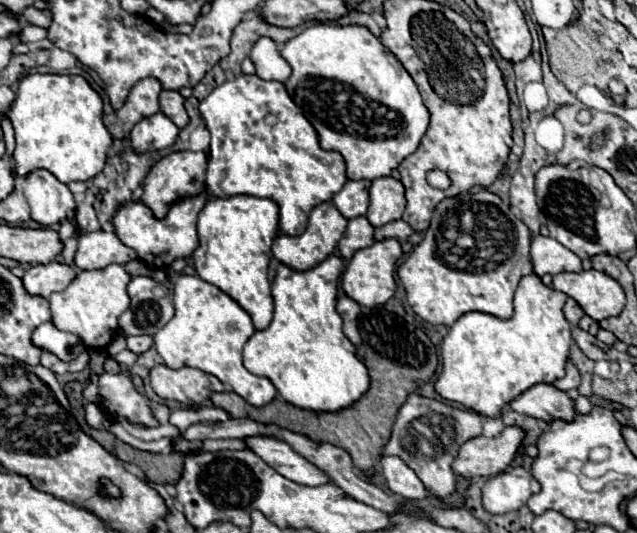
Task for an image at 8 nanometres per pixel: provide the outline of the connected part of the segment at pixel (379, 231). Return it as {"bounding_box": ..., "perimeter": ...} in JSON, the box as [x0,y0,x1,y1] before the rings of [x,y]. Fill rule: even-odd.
{"bounding_box":[374,220,414,242],"perimeter":[[[394,220],[394,222],[388,222],[388,224],[380,226],[380,228],[376,228],[374,240],[380,242],[380,240],[386,240],[386,238],[396,238],[396,240],[402,242],[402,240],[406,240],[412,232],[414,232],[414,230],[410,228],[408,222],[404,222],[404,220]]]}

